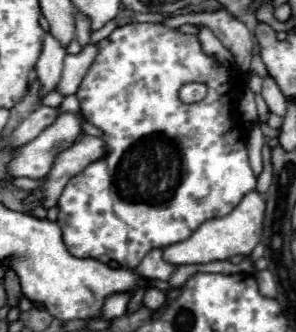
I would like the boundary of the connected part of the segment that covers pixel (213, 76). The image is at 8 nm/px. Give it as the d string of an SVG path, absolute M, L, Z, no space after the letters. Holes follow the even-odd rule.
M126 24L116 28L108 38L104 38L98 44L98 56L90 68L90 72L84 76L76 96L80 100L80 112L86 116L88 122L92 122L98 130L104 132L104 142L106 142L106 156L98 162L92 162L82 174L74 176L62 196L58 198L60 204L60 214L58 214L58 222L62 226L64 232L64 244L68 246L68 250L76 256L76 258L94 258L100 260L104 264L108 264L110 260L118 262L122 268L138 268L138 264L144 260L144 256L154 250L154 248L164 248L176 242L182 242L184 238L188 238L202 222L206 222L208 218L220 218L230 214L236 204L252 190L256 190L256 174L250 168L248 162L248 150L246 150L246 140L242 136L242 130L238 128L238 124L232 120L234 116L234 106L236 106L236 98L240 96L242 90L242 80L240 80L240 88L236 86L234 80L234 72L228 68L218 66L210 56L206 56L200 48L200 42L196 40L194 34L182 34L174 28L168 28L164 24ZM188 82L204 82L208 86L208 94L204 100L196 102L196 104L184 104L178 98L178 90L188 84Z

